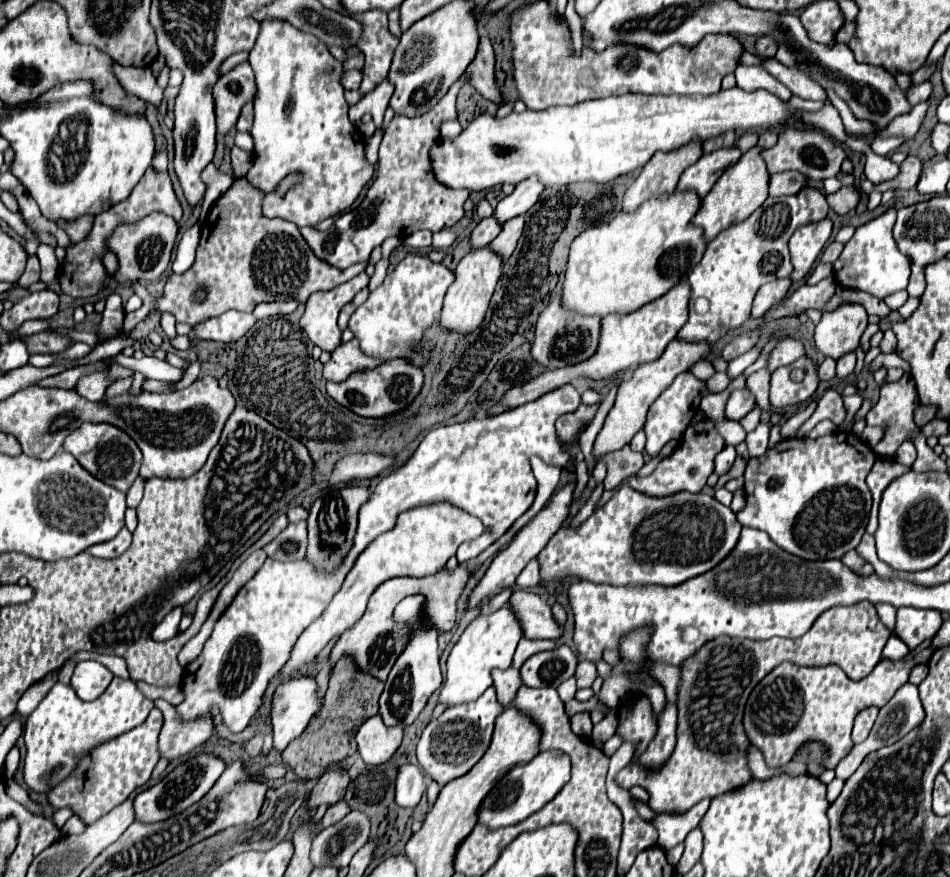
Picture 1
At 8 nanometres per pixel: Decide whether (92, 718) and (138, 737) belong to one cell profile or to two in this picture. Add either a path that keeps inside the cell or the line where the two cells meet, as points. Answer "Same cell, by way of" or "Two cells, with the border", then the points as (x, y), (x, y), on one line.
Two cells, with the border (75, 770), (86, 756), (86, 753), (90, 753), (97, 746), (118, 738), (121, 734), (126, 734), (133, 728), (143, 724), (154, 706)

